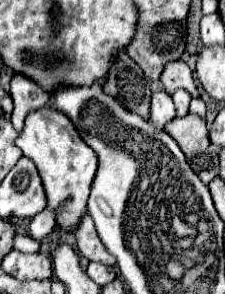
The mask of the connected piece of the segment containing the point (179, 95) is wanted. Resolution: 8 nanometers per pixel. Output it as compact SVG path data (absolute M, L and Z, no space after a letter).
M176 90L172 94L172 100L176 104L176 116L186 116L188 114L188 104L190 104L192 96L186 90Z

